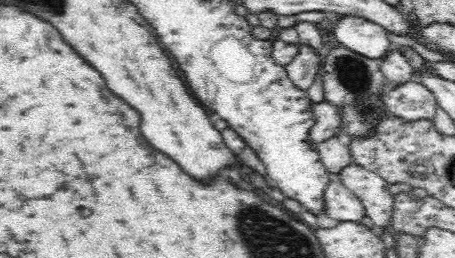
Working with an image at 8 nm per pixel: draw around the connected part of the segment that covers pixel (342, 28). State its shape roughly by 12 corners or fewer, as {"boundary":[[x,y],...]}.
{"boundary":[[342,16],[341,47],[377,61],[394,48],[384,27]]}

